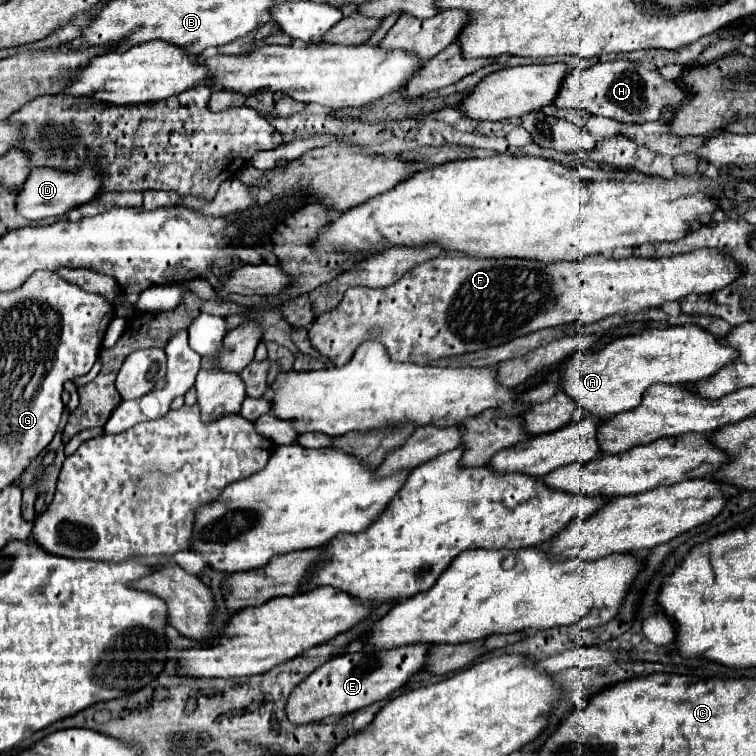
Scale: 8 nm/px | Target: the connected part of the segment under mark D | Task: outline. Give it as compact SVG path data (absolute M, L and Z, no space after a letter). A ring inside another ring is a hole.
M88 164L74 172L60 172L60 170L52 170L52 168L34 168L18 192L16 208L18 208L20 216L24 216L28 220L44 220L44 218L52 218L52 216L62 216L68 210L78 208L80 204L86 204L92 198L96 198L100 186L102 186L100 174Z

